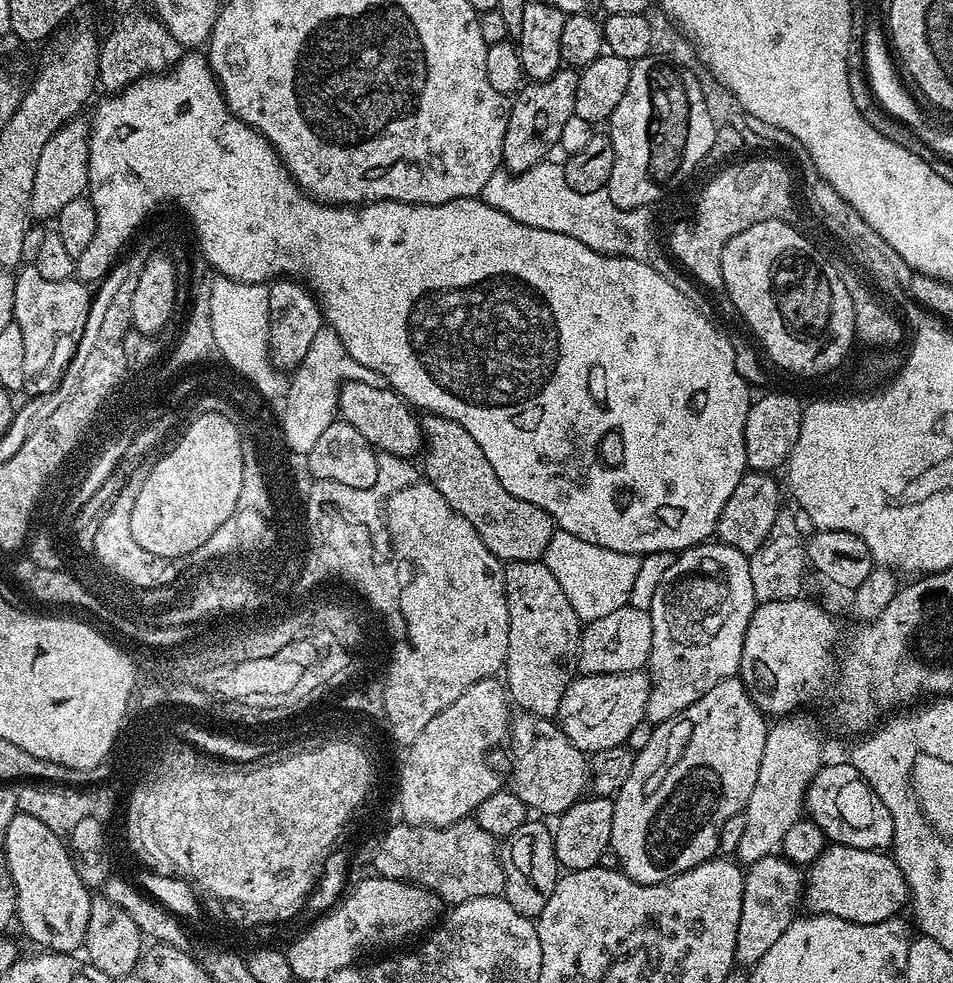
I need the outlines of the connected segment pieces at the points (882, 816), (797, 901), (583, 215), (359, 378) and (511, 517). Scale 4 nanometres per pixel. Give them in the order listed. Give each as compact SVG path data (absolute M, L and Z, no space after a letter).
M850 762L821 766L804 796L804 807L831 843L854 846L858 850L888 850L892 847L894 818L890 818L890 810L886 810L882 798L878 798L876 791Z
M780 854L758 858L758 862L747 865L744 874L744 889L742 890L742 918L738 918L738 934L736 935L737 965L757 964L762 958L762 954L766 954L766 950L770 950L770 946L774 946L774 942L778 942L778 938L782 938L782 934L786 934L786 930L792 925L793 920L797 919L796 907L798 909L801 907L805 883L806 880L801 869Z
M545 162L530 166L530 170L515 174L507 170L498 170L486 182L481 190L479 199L486 201L490 206L510 214L518 222L526 226L534 226L538 230L554 230L558 234L566 234L570 238L578 238L582 246L590 246L590 250L601 252L603 256L635 256L643 257L648 248L648 212L642 208L619 208L614 206L607 191L579 192L566 182L564 169L559 163Z
M322 326L311 340L310 350L306 350L306 358L302 358L302 362L294 370L294 375L289 379L288 391L283 398L285 408L295 413L290 424L292 428L296 427L294 451L297 457L307 457L314 442L322 435L322 430L326 430L326 426L330 426L333 420L337 419L338 394L346 380L375 384L378 377L374 370L362 366L350 356L335 330Z
M428 414L421 419L420 429L424 432L426 445L422 472L428 475L425 476L427 483L434 485L438 494L442 494L442 498L478 530L478 538L486 542L486 550L502 562L540 560L546 546L550 546L550 538L558 530L550 514L534 506L534 502L514 498L514 494L498 482L498 474L494 474L494 466L490 466L486 454L482 454L482 446L478 446L458 422Z

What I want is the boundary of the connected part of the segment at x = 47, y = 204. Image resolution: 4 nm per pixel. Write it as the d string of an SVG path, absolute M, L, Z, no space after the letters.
M73 118L65 122L58 131L42 146L42 154L38 157L38 166L34 169L34 190L30 198L31 215L40 220L51 221L74 198L85 195L88 190L88 149L87 119Z

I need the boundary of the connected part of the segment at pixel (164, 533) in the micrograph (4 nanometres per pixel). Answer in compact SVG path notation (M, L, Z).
M208 413L187 421L180 441L149 470L147 483L134 498L130 534L154 556L178 558L198 550L230 518L242 488L242 446L228 419Z

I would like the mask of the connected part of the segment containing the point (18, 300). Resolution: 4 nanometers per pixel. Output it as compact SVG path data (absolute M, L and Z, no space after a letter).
M35 266L24 267L21 267L14 276L12 314L13 321L22 330L23 353L25 354L23 391L29 392L32 396L45 395L44 397L47 397L55 392L62 382L78 350L82 330L86 330L86 318L90 314L94 292L83 280L73 278L62 282L50 282L42 278L42 274L38 274Z

